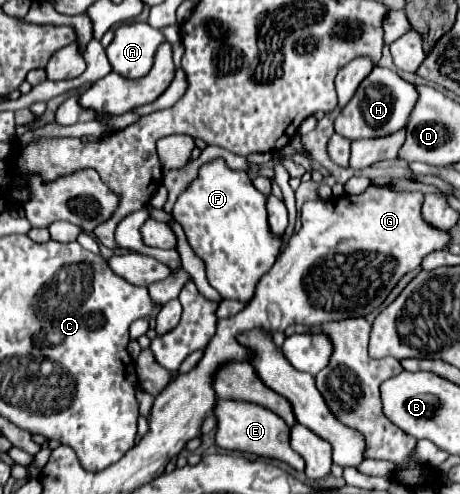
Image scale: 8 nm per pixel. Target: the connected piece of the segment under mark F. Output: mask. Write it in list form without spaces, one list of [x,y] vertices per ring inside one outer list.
[[[211,159],[199,169],[197,179],[177,197],[173,219],[183,227],[195,255],[205,263],[207,281],[223,299],[247,303],[255,283],[275,263],[283,235],[275,235],[267,223],[265,195],[257,191],[247,171],[233,171],[223,159]]]

